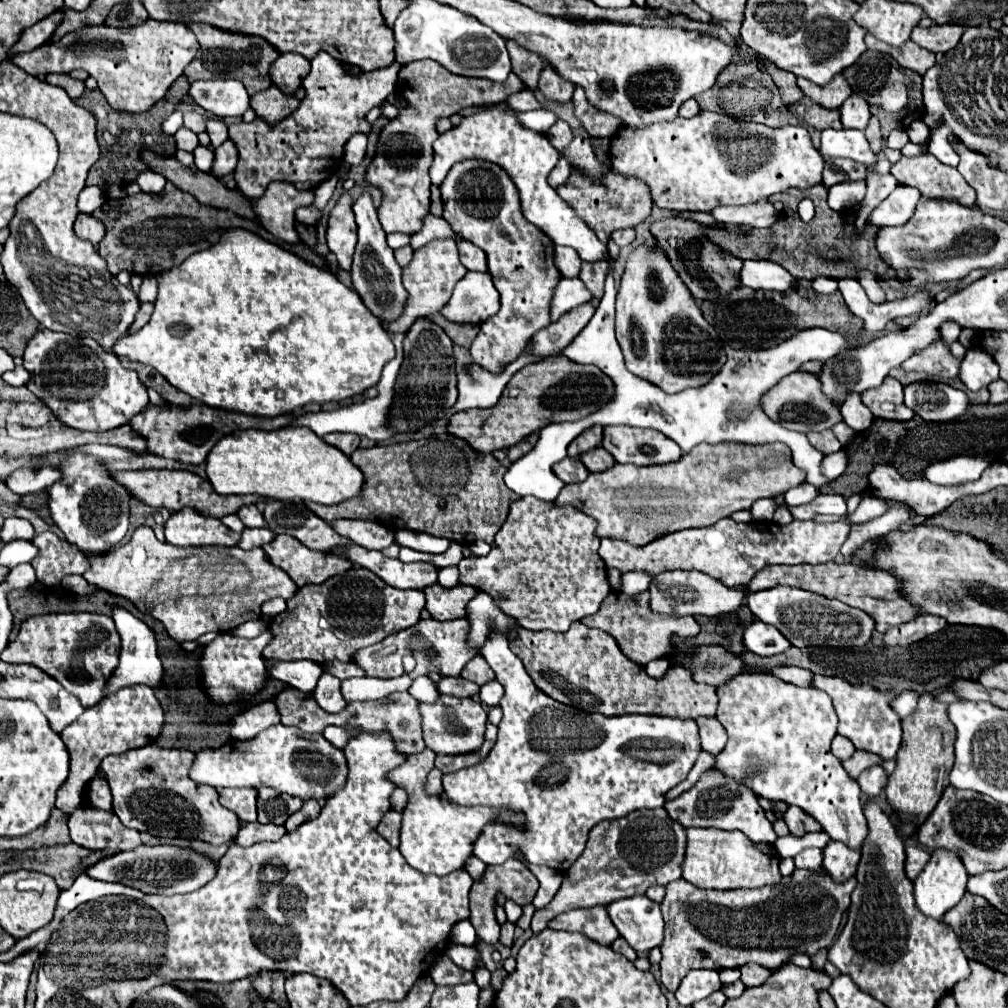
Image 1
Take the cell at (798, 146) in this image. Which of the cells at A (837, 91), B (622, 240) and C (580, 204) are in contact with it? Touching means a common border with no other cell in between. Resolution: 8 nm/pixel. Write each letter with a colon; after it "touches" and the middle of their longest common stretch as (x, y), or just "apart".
A: apart
B: apart
C: touches (636, 177)

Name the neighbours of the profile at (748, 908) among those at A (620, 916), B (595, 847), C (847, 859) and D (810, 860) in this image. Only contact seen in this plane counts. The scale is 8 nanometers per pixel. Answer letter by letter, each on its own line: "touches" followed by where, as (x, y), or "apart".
A: touches (664, 923)
B: touches (673, 881)
C: touches (832, 878)
D: touches (809, 869)

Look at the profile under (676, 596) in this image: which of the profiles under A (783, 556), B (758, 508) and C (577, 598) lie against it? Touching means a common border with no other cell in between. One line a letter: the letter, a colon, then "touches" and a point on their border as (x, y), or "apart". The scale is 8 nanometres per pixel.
A: touches (704, 573)
B: apart
C: apart

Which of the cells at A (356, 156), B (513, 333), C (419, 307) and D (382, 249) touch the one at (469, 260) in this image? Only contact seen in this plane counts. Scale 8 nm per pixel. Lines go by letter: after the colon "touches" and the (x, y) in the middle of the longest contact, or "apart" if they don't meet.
A: apart
B: touches (478, 247)
C: touches (459, 257)
D: apart

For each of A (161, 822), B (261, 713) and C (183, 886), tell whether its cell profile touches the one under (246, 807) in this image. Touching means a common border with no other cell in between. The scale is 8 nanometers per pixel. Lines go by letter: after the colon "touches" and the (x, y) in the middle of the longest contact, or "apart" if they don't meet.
A: touches (227, 807)
B: apart
C: apart

